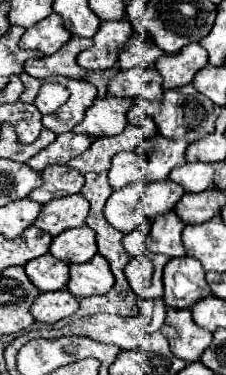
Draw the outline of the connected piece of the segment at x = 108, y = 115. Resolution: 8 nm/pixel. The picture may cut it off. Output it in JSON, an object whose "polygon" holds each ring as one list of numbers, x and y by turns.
{"polygon":[[106,96,102,100,94,100,94,104,86,110,86,118,74,128,76,134,86,134,90,138,116,136,126,126,126,114,132,108,130,98,112,98]]}

